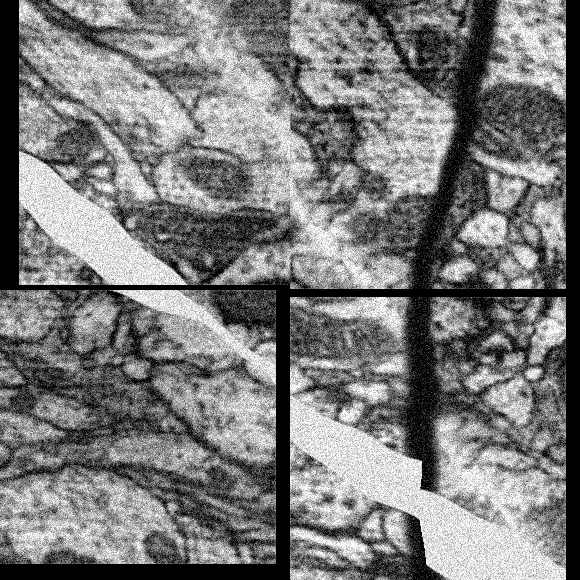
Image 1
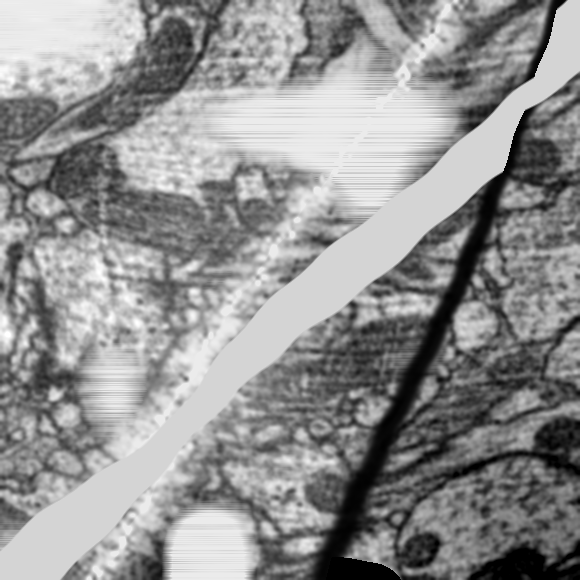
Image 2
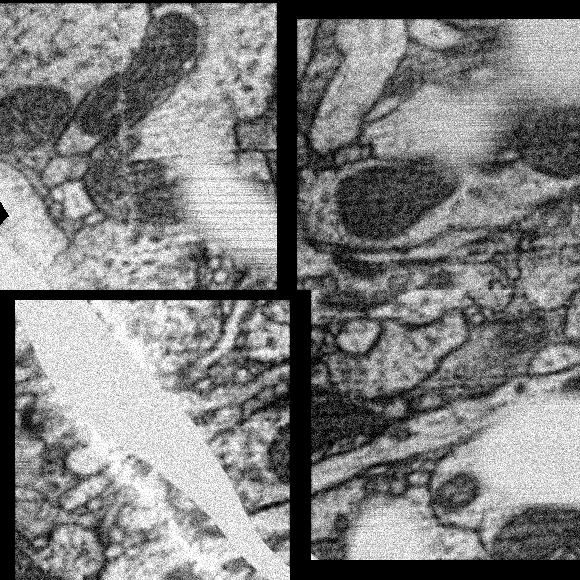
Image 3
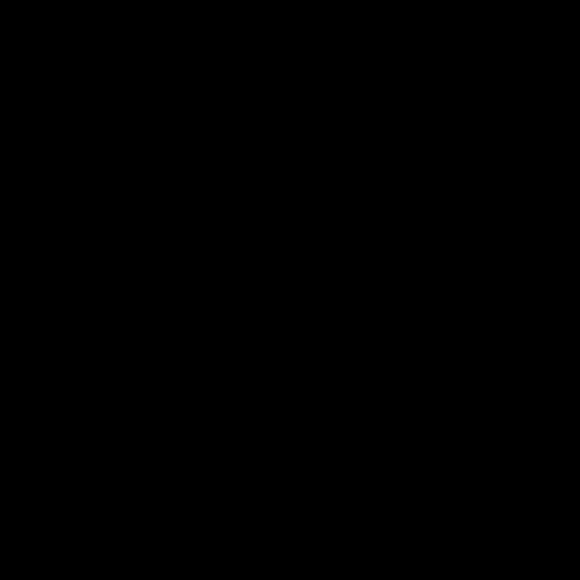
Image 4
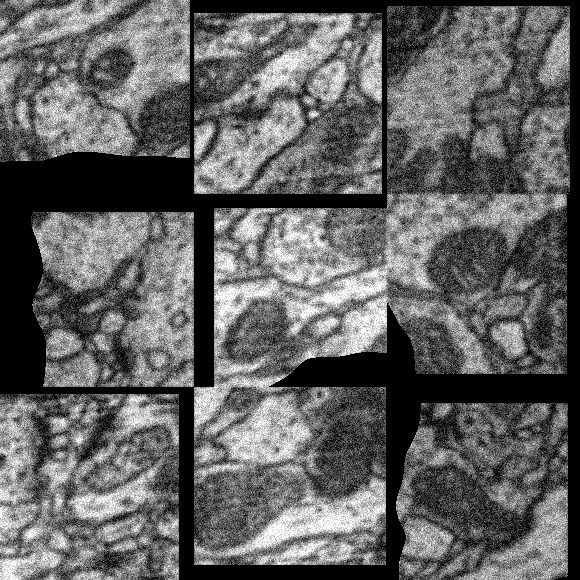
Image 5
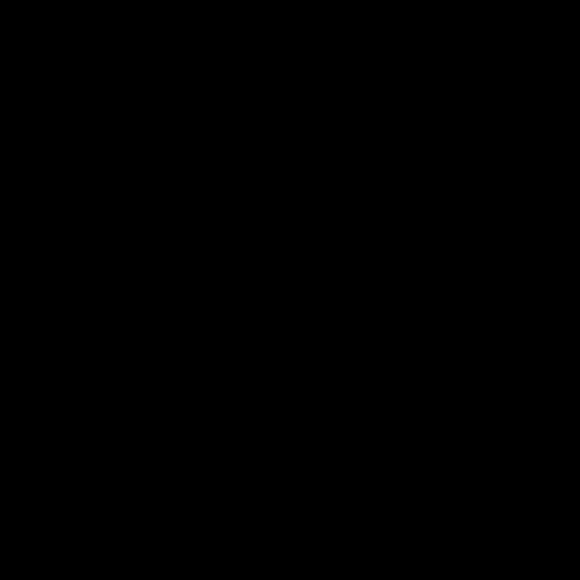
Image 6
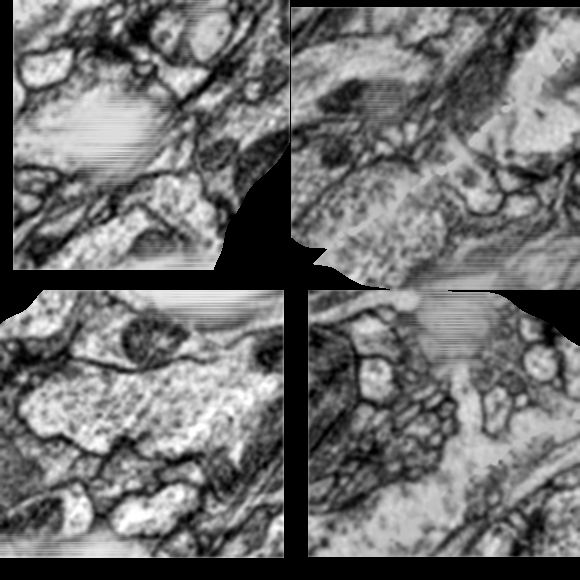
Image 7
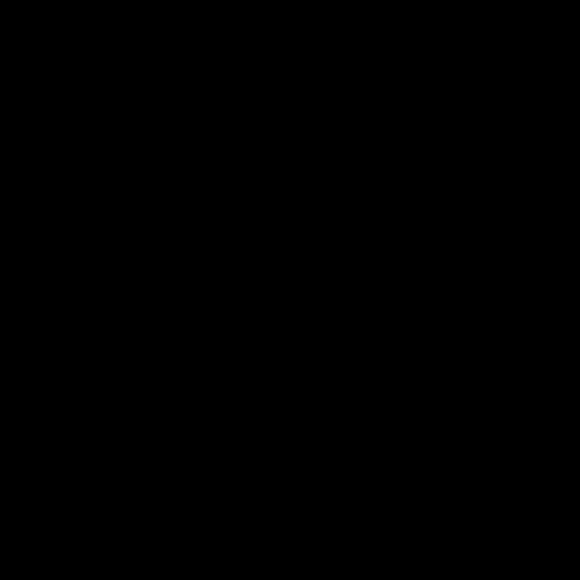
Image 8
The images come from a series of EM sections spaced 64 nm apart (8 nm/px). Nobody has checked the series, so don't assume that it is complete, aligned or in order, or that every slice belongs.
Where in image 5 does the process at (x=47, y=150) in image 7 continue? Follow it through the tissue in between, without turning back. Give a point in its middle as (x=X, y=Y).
(x=244, y=145)

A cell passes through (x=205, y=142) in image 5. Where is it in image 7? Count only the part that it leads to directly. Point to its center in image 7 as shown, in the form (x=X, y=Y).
(x=45, y=71)

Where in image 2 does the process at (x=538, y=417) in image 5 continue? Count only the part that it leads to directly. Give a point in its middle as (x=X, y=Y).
(x=66, y=461)

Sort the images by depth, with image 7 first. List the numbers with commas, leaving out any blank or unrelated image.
7, 1, 2, 3, 5

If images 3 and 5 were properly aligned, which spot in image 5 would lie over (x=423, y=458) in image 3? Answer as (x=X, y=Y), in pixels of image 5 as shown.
(x=70, y=42)

